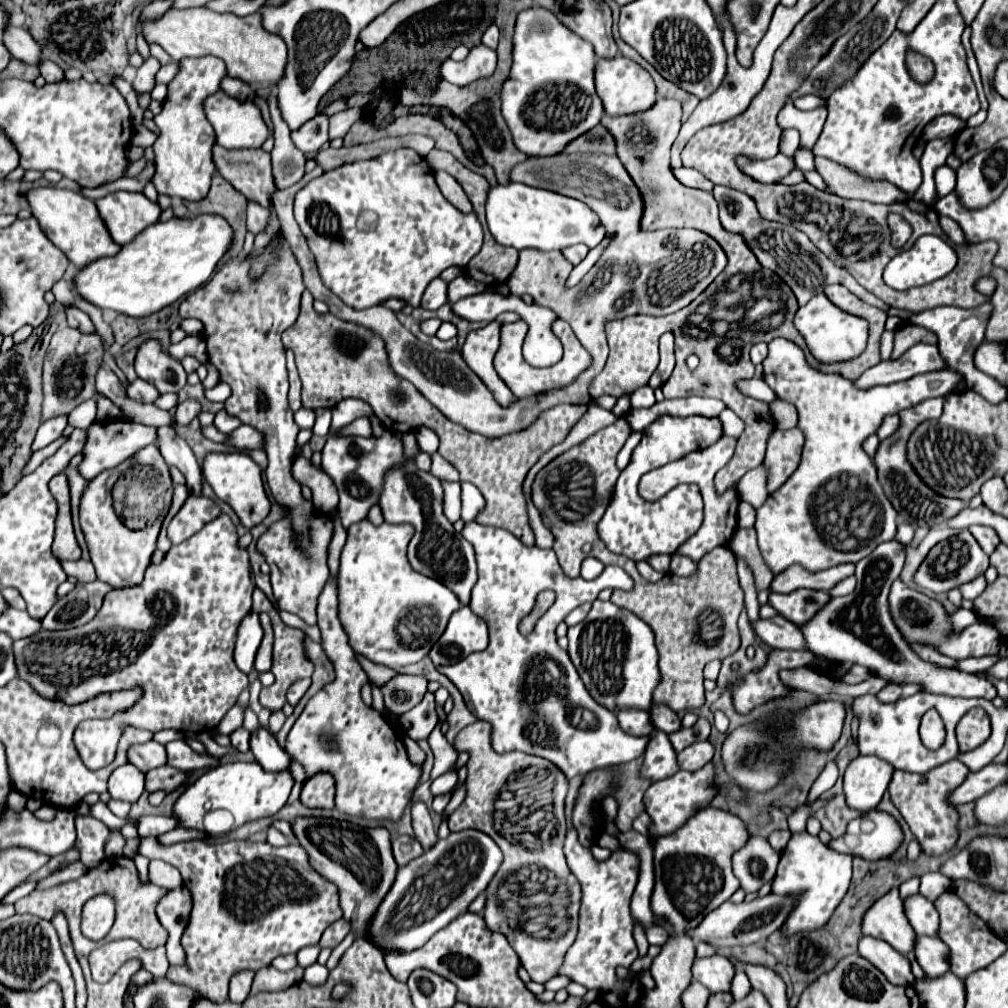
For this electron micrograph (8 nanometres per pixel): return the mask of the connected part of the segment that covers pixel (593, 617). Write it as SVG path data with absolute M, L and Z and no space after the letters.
M593 601L585 621L567 629L569 657L577 667L591 697L615 711L615 707L651 707L651 695L659 683L657 649L653 631L637 615L615 607L611 601Z

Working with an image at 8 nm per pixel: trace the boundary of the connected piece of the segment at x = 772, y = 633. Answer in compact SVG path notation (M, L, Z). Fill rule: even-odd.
M783 617L751 621L755 635L771 649L805 649L799 627Z

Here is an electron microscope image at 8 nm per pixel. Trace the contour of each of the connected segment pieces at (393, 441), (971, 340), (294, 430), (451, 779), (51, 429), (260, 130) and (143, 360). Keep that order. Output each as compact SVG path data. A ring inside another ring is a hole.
M395 433L373 437L373 439L329 435L325 449L323 449L323 471L333 479L339 491L337 515L341 519L343 529L365 519L367 511L379 499L379 487L383 485L383 471L387 471L387 467L395 463L401 463L403 459L405 455L403 455L401 435L395 435Z
M983 303L979 307L973 307L973 309L957 309L957 307L935 307L935 309L927 309L927 311L921 311L921 313L911 313L911 311L899 311L899 309L893 309L889 307L887 309L887 315L897 315L899 319L907 321L907 323L913 323L913 325L925 325L925 329L933 331L937 337L939 337L939 351L947 363L949 369L953 371L959 371L961 375L967 377L967 387L977 391L979 395L983 395L989 403L1001 403L1003 399L1007 399L1007 387L1001 385L998 381L995 381L993 377L977 371L973 367L973 353L975 353L975 347L985 339L985 329L987 329L987 323L989 323L989 317L991 317L991 303Z
M281 231L279 237L279 251L273 251L275 259L267 265L261 277L251 279L249 271L253 259L265 249L253 249L247 259L229 259L217 267L205 285L183 299L179 315L183 319L193 317L203 323L203 339L207 343L209 361L219 369L221 381L231 387L231 397L225 401L225 409L243 425L251 425L263 433L263 451L267 453L267 485L277 503L289 509L297 537L303 537L303 523L315 513L315 507L303 499L301 485L291 473L299 427L293 421L293 411L289 411L287 403L289 381L281 333L295 323L305 285L301 279L301 267Z
M455 771L443 773L441 777L437 777L437 779L431 783L431 793L433 793L433 797L451 791L451 787L453 787L455 783L457 783L457 773L455 773Z
M51 419L51 425L43 423L33 441L33 451L39 451L39 449L47 447L49 443L53 443L55 439L59 439L65 427L67 427L67 419Z
M217 91L203 101L205 115L215 129L215 141L227 149L259 149L269 137L269 129L261 117L259 107L253 101L239 101L225 91Z
M149 339L139 347L135 359L135 373L139 379L155 385L161 395L177 393L187 383L187 373L181 363L171 359L155 339Z

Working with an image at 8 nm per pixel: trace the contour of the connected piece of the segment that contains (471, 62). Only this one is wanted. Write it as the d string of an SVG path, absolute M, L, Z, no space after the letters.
M475 45L463 61L453 61L453 59L443 61L439 75L441 79L453 85L469 85L475 79L483 79L491 75L495 71L495 63L497 63L497 55L493 49Z

